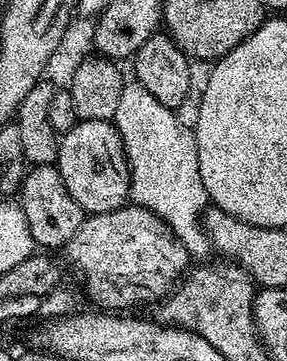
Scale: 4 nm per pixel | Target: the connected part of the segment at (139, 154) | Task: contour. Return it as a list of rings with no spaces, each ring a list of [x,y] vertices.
[[[126,84],[121,89],[119,108],[115,108],[112,121],[125,145],[125,155],[129,157],[129,173],[131,175],[131,198],[138,206],[152,211],[158,218],[164,219],[173,233],[184,243],[192,259],[205,258],[211,254],[209,238],[200,226],[200,216],[209,202],[209,193],[203,188],[203,176],[199,176],[199,156],[197,155],[197,139],[192,129],[184,130],[178,115],[168,110],[147,88],[140,84]]]

